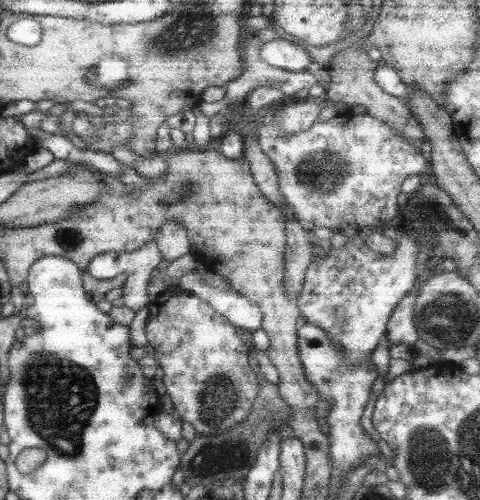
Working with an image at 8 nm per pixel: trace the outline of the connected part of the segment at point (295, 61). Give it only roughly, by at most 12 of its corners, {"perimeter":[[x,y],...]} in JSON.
{"perimeter":[[278,38],[259,46],[264,64],[304,71],[312,61],[304,47]]}

